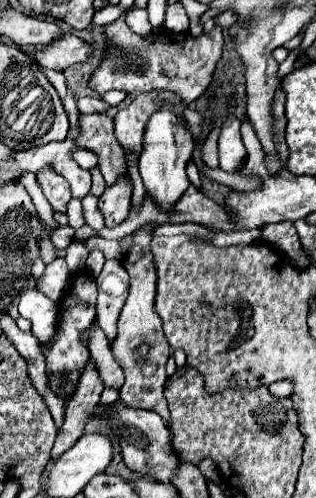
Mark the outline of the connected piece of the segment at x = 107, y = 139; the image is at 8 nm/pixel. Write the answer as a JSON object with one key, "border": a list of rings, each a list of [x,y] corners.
{"border":[[[85,114],[79,122],[77,146],[87,148],[99,156],[99,168],[107,184],[113,184],[115,178],[125,170],[123,148],[119,146],[113,134],[113,118],[107,114]]]}

